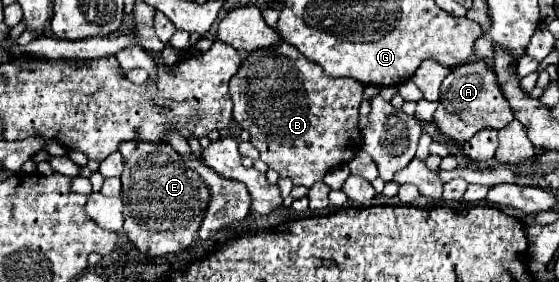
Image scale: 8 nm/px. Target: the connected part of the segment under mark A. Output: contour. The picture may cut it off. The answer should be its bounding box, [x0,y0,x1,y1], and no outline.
[434,60,514,146]

